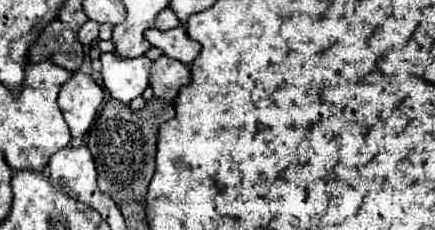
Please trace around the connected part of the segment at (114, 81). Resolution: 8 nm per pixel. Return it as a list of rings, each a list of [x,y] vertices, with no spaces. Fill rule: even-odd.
[[[111,52],[99,56],[103,62],[103,82],[111,92],[111,98],[117,98],[123,104],[129,104],[133,98],[141,96],[149,86],[149,74],[153,60],[147,56],[137,58],[115,58]]]

